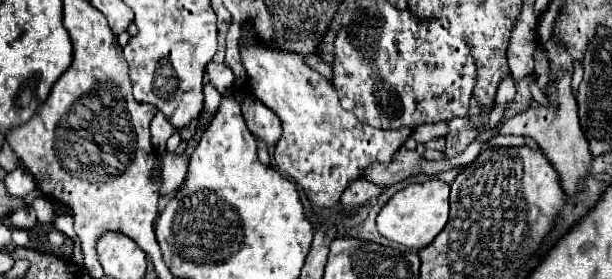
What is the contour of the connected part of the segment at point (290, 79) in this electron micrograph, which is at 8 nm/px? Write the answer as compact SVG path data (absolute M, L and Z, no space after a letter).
M248 25L244 27L240 55L248 69L250 91L282 121L282 137L274 151L276 165L282 173L294 175L314 207L334 207L344 189L354 179L364 177L370 165L390 165L394 153L412 133L408 127L384 131L364 125L340 107L340 97L328 79L312 71L296 53L268 49L258 43Z

